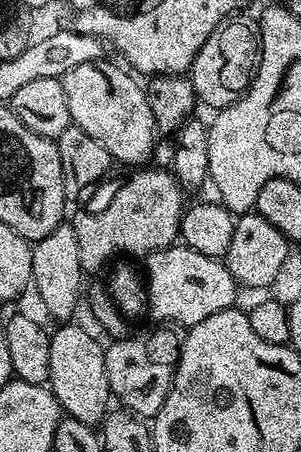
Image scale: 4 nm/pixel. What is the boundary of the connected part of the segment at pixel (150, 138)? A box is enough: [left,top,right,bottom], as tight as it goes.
[61,59,157,167]

